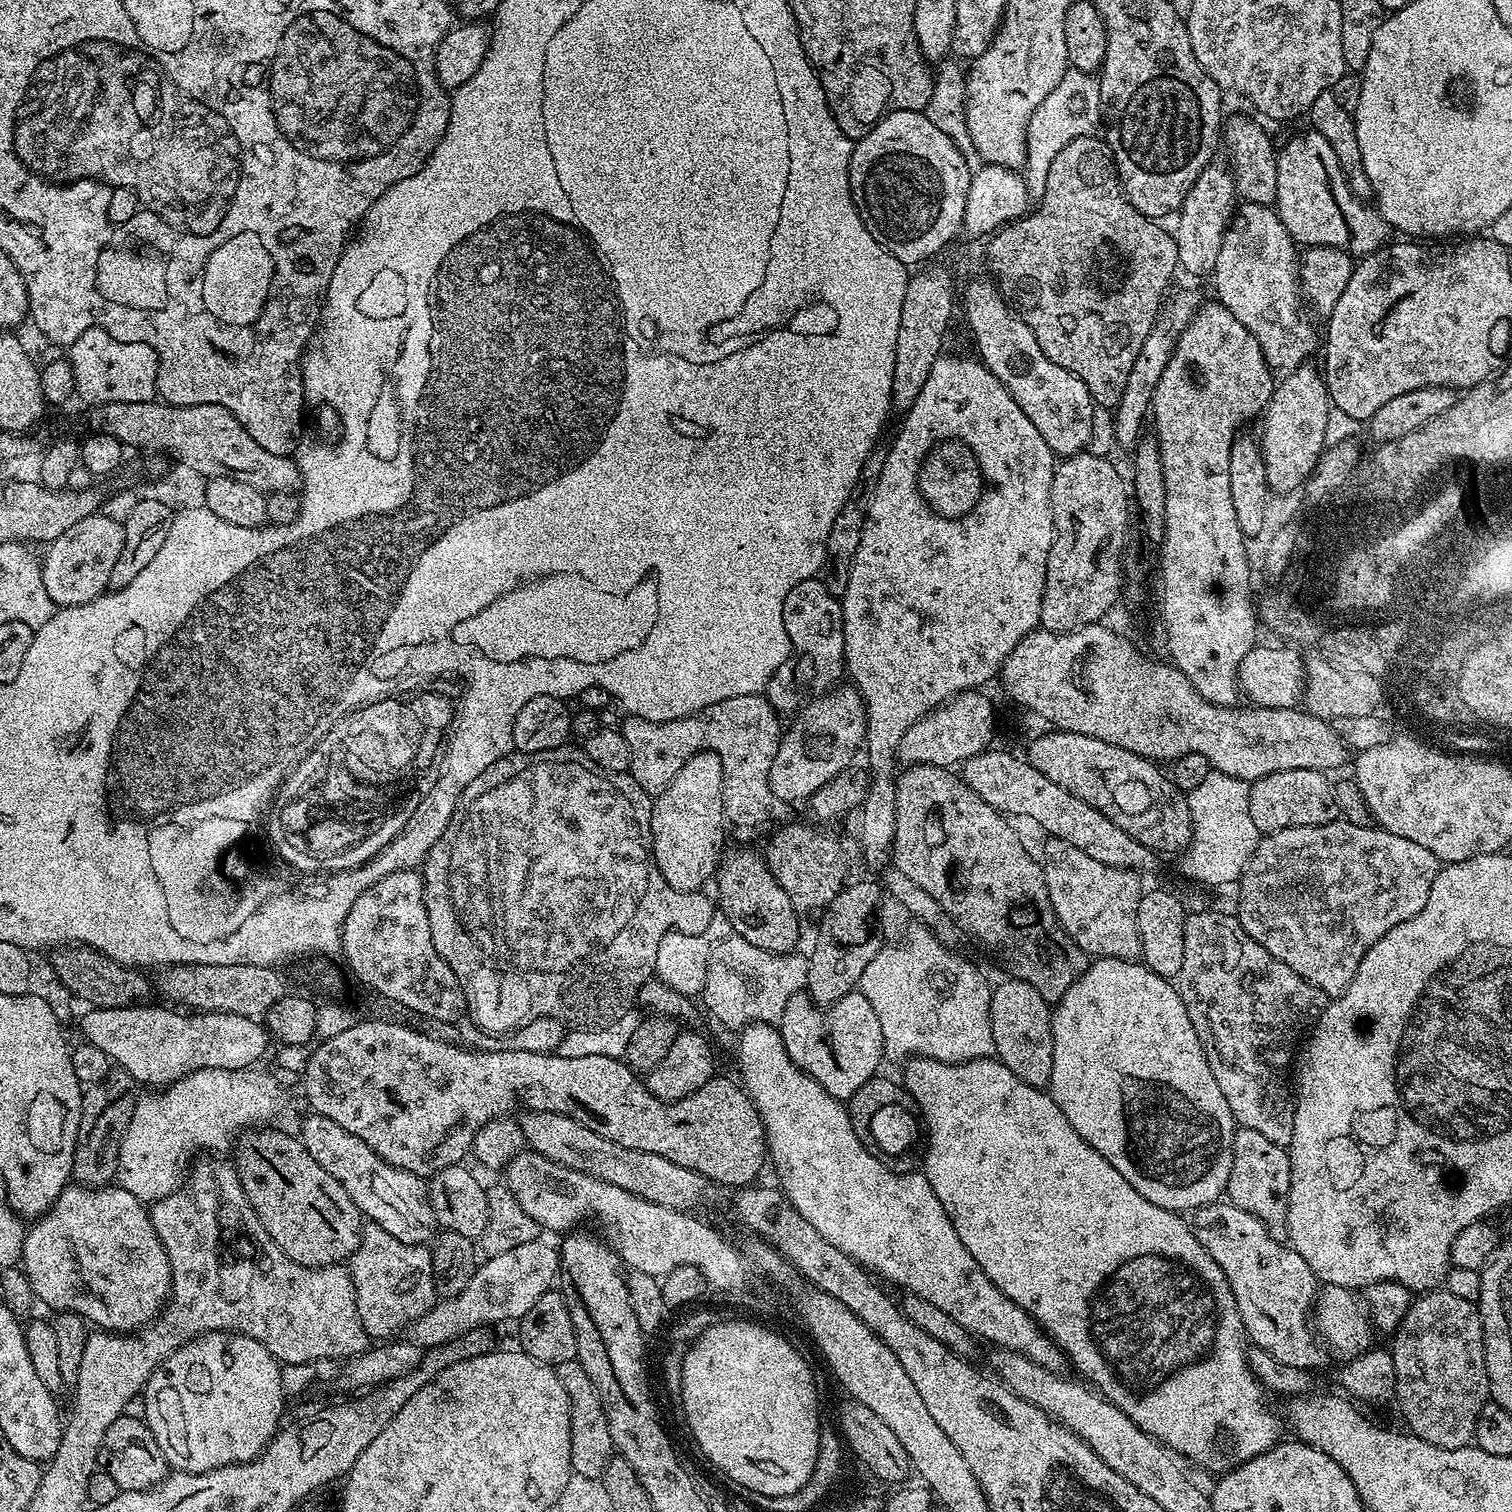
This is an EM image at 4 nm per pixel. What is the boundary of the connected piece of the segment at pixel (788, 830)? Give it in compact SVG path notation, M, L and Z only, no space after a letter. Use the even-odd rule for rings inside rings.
M788 823L779 825L777 827L779 829L769 838L767 848L764 850L765 863L774 874L775 881L789 895L791 904L799 913L822 910L830 905L833 898L840 893L847 879L842 848L832 837L822 832L802 824Z

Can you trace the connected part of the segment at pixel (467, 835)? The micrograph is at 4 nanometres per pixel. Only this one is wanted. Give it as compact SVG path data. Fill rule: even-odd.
M567 743L554 750L512 750L499 756L494 766L482 770L478 778L466 786L450 818L450 826L446 826L442 838L434 842L422 865L424 901L426 914L430 918L430 938L434 938L434 950L442 954L442 962L454 970L462 986L467 1019L491 1036L507 1037L539 1016L558 1019L563 1025L576 1030L610 1026L629 1012L632 1003L637 1003L644 984L653 979L658 942L662 942L667 932L700 934L706 930L706 926L710 926L714 915L713 901L708 901L703 891L679 892L666 882L666 878L662 878L656 859L652 857L650 818L653 797L644 792L627 771L608 772L604 768L595 767L583 747L572 747L571 743Z

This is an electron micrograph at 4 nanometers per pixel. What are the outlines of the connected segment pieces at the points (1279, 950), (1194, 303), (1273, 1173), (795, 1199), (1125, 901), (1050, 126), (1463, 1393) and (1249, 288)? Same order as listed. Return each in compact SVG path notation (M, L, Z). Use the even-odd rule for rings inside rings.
M1343 818L1318 826L1294 826L1261 835L1257 849L1250 855L1250 860L1242 870L1238 881L1240 897L1236 900L1234 915L1246 930L1246 934L1250 934L1254 942L1258 942L1258 946L1270 950L1270 954L1274 954L1278 962L1286 962L1286 966L1290 966L1294 974L1310 982L1310 986L1322 990L1325 997L1335 998L1343 994L1346 986L1350 986L1358 970L1358 962L1366 958L1366 950L1370 950L1370 946L1374 946L1374 942L1378 942L1378 938L1382 938L1386 930L1394 930L1398 922L1406 922L1406 918L1414 918L1414 914L1418 914L1418 910L1426 906L1426 898L1430 898L1430 886L1434 886L1434 878L1440 873L1441 867L1440 859L1430 854L1430 850L1418 846L1418 842L1410 842L1410 838L1398 838L1398 834L1390 834L1385 828L1379 826L1354 826L1349 820Z
M1196 292L1178 293L1169 304L1167 301L1163 305L1162 311L1157 317L1156 325L1150 330L1150 334L1146 334L1146 342L1142 342L1142 350L1138 350L1138 358L1134 358L1134 366L1130 366L1130 378L1126 378L1126 390L1114 409L1114 444L1117 449L1127 448L1127 450L1132 450L1140 443L1142 437L1142 431L1140 430L1144 426L1144 420L1146 424L1146 417L1152 407L1152 395L1158 386L1158 378L1162 378L1162 370L1166 370L1166 362L1170 362L1170 354L1174 350L1182 330L1190 323L1193 314L1201 303L1202 297Z
M1237 1127L1232 1139L1232 1169L1226 1189L1227 1199L1238 1210L1254 1214L1276 1240L1288 1238L1288 1199L1290 1198L1290 1158L1288 1149L1270 1142L1258 1130Z
M771 1023L748 1024L739 1029L738 1036L738 1080L762 1118L771 1167L772 1164L776 1167L780 1175L779 1187L794 1210L798 1210L798 1214L802 1214L802 1218L806 1218L806 1222L810 1222L810 1226L814 1226L814 1230L818 1230L818 1234L822 1234L830 1246L838 1246L842 1254L861 1264L881 1281L889 1280L905 1288L905 1293L930 1302L930 1306L938 1306L938 1310L950 1314L958 1326L981 1341L989 1340L996 1348L1008 1348L1038 1362L1038 1366L1046 1370L1063 1373L1063 1368L1066 1368L1064 1353L1040 1323L1029 1312L1022 1310L1022 1306L1010 1302L1010 1298L1006 1298L1006 1294L1002 1294L1002 1290L998 1290L998 1286L986 1278L982 1266L970 1258L970 1250L962 1246L958 1230L954 1230L942 1202L938 1202L938 1194L934 1194L934 1186L930 1186L923 1171L908 1172L905 1176L900 1172L891 1172L879 1155L862 1146L858 1134L854 1134L847 1107L833 1098L818 1081L810 1078L810 1074L800 1069L790 1054L786 1054L779 1027Z
M1049 839L1042 855L1042 867L1046 886L1050 894L1050 902L1054 906L1054 914L1058 922L1070 934L1085 954L1092 958L1122 958L1136 960L1140 954L1140 939L1138 938L1138 902L1142 895L1141 877L1130 868L1111 868L1090 854L1082 854L1078 846L1070 846L1065 840Z
M1069 67L1062 82L1058 82L1058 86L1054 86L1054 90L1046 94L1042 106L1038 106L1038 110L1034 110L1030 118L1022 175L1033 197L1039 198L1044 193L1050 162L1054 162L1054 158L1058 158L1058 153L1064 147L1070 146L1074 138L1093 135L1101 120L1099 83L1089 73L1079 72L1077 68Z
M1443 1290L1427 1291L1417 1295L1411 1301L1406 1310L1404 1320L1391 1337L1390 1351L1394 1362L1394 1374L1396 1375L1395 1403L1400 1403L1400 1412L1404 1415L1407 1431L1411 1435L1422 1438L1430 1446L1438 1446L1442 1450L1458 1450L1469 1447L1476 1439L1476 1427L1478 1426L1478 1414L1482 1414L1482 1406L1490 1403L1490 1389L1488 1387L1488 1375L1486 1374L1486 1354L1484 1353L1484 1327L1480 1317L1480 1309L1475 1303L1466 1298L1457 1298L1454 1294Z
M1241 203L1235 209L1234 215L1228 221L1226 234L1222 238L1222 250L1218 254L1214 273L1215 280L1215 299L1222 306L1226 306L1226 310L1230 310L1230 314L1234 314L1234 318L1238 318L1238 322L1242 322L1242 326L1246 326L1246 330L1254 334L1254 338L1258 338L1258 346L1273 373L1292 372L1309 363L1315 352L1317 355L1318 332L1316 336L1315 326L1300 313L1302 293L1298 275L1298 245L1286 230L1286 226L1282 226L1275 207Z

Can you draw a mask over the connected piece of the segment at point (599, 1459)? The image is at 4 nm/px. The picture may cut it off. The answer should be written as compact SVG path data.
M577 1359L555 1365L558 1382L566 1390L570 1402L570 1462L573 1473L582 1478L599 1481L604 1475L610 1458L614 1455L610 1426L604 1413L603 1402L600 1400L598 1389L586 1374Z

